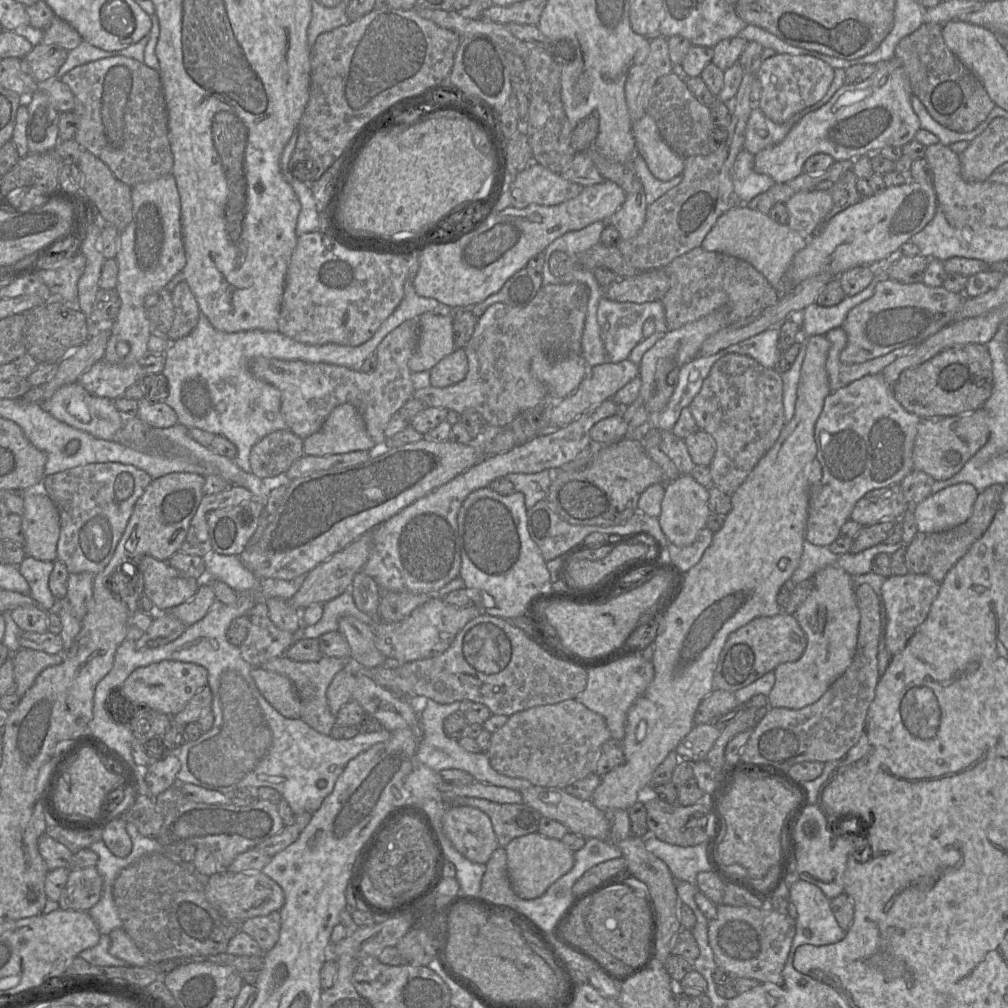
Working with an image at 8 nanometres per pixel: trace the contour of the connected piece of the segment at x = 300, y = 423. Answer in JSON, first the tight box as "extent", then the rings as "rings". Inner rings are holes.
{"extent":[250,319,419,448],"rings":[[[418,319],[405,321],[392,332],[390,332],[378,345],[376,349],[377,367],[371,373],[350,369],[344,366],[325,363],[310,363],[304,361],[288,361],[273,358],[257,357],[250,363],[250,371],[253,376],[272,386],[281,393],[280,412],[284,418],[288,430],[303,440],[316,433],[325,422],[331,411],[341,404],[353,405],[361,414],[367,432],[378,447],[385,448],[385,428],[391,417],[413,397],[413,387],[408,362],[416,348],[419,335]]]}

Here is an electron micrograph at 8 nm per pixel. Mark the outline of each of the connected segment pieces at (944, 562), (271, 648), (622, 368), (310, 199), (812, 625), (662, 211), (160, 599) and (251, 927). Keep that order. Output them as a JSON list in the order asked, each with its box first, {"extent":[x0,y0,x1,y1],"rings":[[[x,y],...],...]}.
[{"extent":[905,484,1003,584],"rings":[[[993,484],[979,493],[969,519],[955,528],[934,533],[917,532],[913,541],[905,548],[909,573],[927,575],[940,584],[950,569],[989,528],[1000,507],[1003,490],[1003,485]]]},{"extent":[239,599,295,667],"rings":[[[259,599],[247,612],[250,626],[245,640],[239,646],[242,658],[252,667],[259,667],[263,663],[280,657],[295,642],[295,634],[277,628],[268,615],[265,600]]]},{"extent":[540,359,639,435],"rings":[[[629,359],[619,363],[606,362],[602,365],[588,368],[585,378],[574,393],[557,402],[550,402],[540,409],[540,435],[552,434],[567,426],[591,408],[608,399],[612,399],[622,387],[639,376],[639,371],[639,365],[634,364]]]},{"extent":[280,129,319,237],"rings":[[[297,129],[284,147],[280,157],[280,168],[285,180],[292,186],[296,193],[301,210],[296,224],[297,237],[319,229],[319,212],[316,209],[316,203],[310,188],[310,184],[305,183],[293,176],[289,168],[290,158],[295,149],[298,139]]]},{"extent":[768,565,860,709],"rings":[[[831,565],[818,571],[812,581],[811,593],[794,613],[807,638],[805,651],[799,660],[783,663],[775,668],[775,683],[768,695],[769,708],[801,709],[815,703],[853,662],[860,622],[853,577],[840,566]]]},{"extent":[617,73,756,272],"rings":[[[753,73],[743,75],[735,96],[736,108],[727,128],[727,142],[708,155],[686,158],[680,184],[649,205],[639,233],[631,239],[621,240],[617,246],[625,261],[638,272],[660,269],[675,258],[701,247],[718,218],[742,204],[734,190],[732,170],[738,154],[744,150],[745,131],[752,110],[751,85],[756,78]]]},{"extent":[136,556,201,614],"rings":[[[142,556],[136,561],[143,573],[144,595],[155,605],[156,614],[169,612],[190,600],[200,586],[201,581],[185,576],[167,561],[151,556]]]},{"extent":[241,911,281,953],"rings":[[[274,911],[266,916],[247,919],[241,924],[241,931],[250,935],[263,953],[270,951],[278,942],[281,929],[281,915]]]}]

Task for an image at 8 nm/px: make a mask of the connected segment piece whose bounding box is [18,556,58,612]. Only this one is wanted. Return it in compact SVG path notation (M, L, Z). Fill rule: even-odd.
M26 556L18 565L19 572L28 582L29 596L47 612L55 610L58 605L58 600L49 589L49 577L53 568L53 562L40 561L30 556Z

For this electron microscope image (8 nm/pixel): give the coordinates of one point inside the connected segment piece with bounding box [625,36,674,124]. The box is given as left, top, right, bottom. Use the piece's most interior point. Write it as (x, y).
(641, 79)

